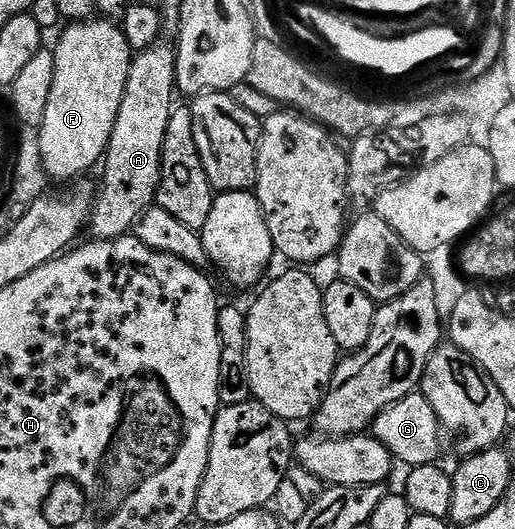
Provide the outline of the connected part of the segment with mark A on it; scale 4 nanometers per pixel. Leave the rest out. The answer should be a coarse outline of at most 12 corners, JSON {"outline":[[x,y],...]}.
{"outline":[[176,48],[131,60],[89,231],[128,234],[156,202]]}

